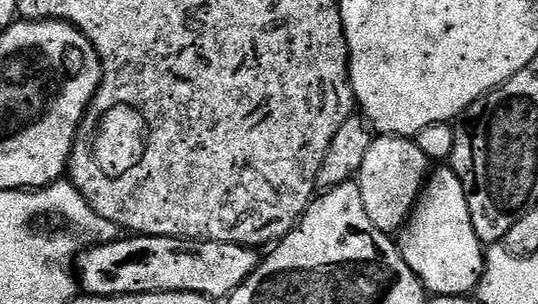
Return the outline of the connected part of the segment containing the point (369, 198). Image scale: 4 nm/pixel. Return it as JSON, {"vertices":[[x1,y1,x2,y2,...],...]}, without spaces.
{"vertices":[[380,135,373,138,370,150,366,152,366,157,362,161,362,169,358,176,366,217,370,217,372,224,385,235,395,236,408,222,408,215,412,212,416,198,420,196,420,191,424,187,424,180,428,178,429,174,430,160,426,157,426,153,422,153,422,149,418,149,415,138,402,135]]}

